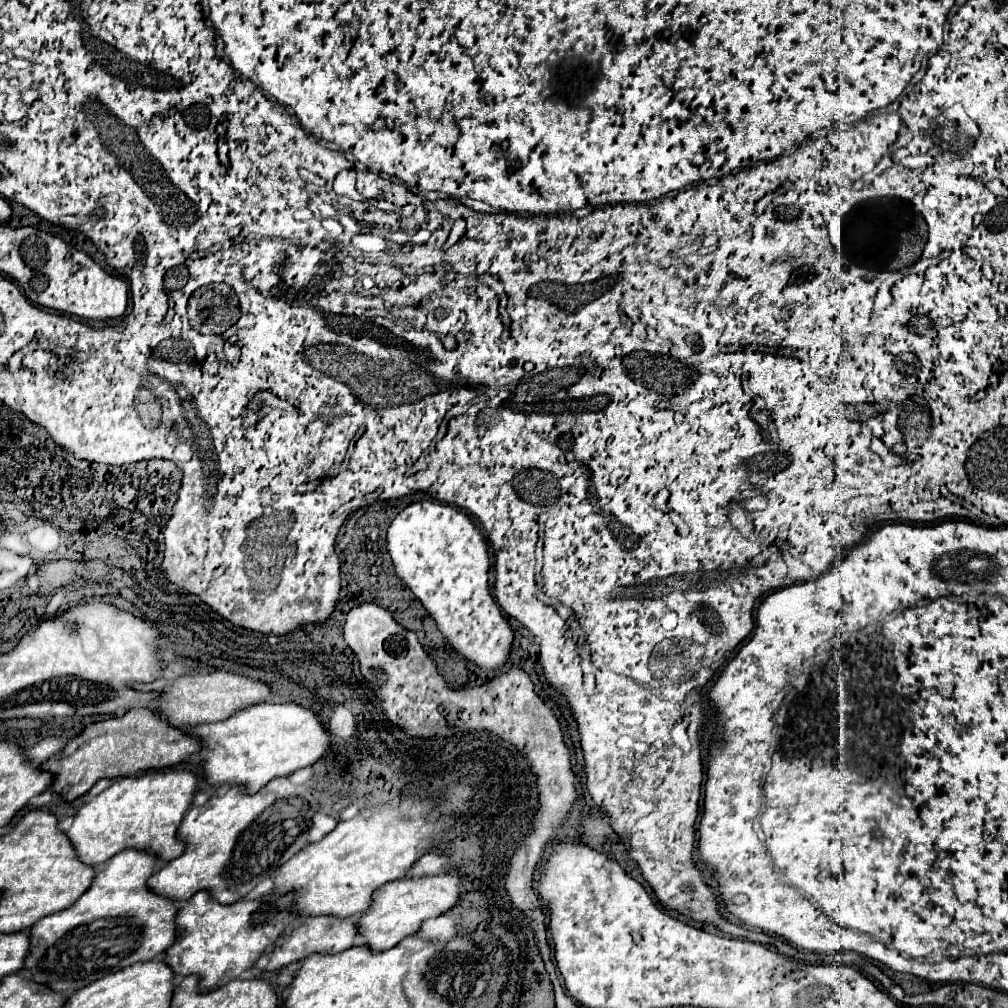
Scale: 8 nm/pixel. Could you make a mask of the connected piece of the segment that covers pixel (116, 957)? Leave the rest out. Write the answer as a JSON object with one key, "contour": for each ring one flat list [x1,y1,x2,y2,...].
{"contour":[[131,849,117,853,109,861,105,861,97,869,91,887,73,905,63,911,51,913,29,927,31,949,19,975,23,975,27,981,47,985,51,991,57,991,61,995,71,995,103,975,115,973,133,963,151,961,153,957,161,955,171,945,171,941,175,941,177,907,173,905,173,901,155,895,151,889,147,889,147,879,153,875,155,865,157,857,153,853]]}

